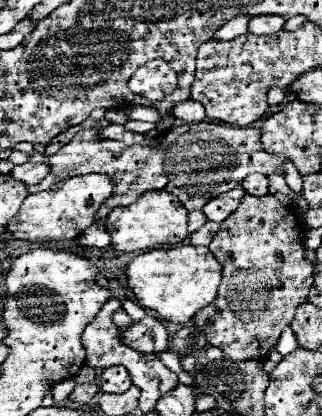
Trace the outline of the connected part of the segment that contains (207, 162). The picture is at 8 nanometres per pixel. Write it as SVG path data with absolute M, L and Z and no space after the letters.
M201 122L201 124L195 124L195 126L171 128L167 134L157 136L157 138L149 138L145 144L135 144L135 146L125 146L125 144L117 144L113 140L103 140L97 134L97 128L89 128L89 130L77 132L75 138L69 144L65 144L57 154L53 154L51 158L34 150L28 162L49 162L51 172L57 176L57 180L65 180L65 178L79 176L79 174L91 174L91 172L107 174L111 178L111 182L115 184L115 190L113 190L111 198L107 200L109 208L129 206L141 194L145 194L149 190L165 190L169 194L175 194L187 210L201 210L211 198L239 186L241 178L245 178L251 172L261 172L265 176L269 176L273 172L283 172L289 188L297 196L301 196L301 174L299 174L299 170L287 158L281 158L277 154L269 154L261 146L261 130L259 128L251 128L251 126L235 128L235 126L229 126L229 124L223 124L223 122L219 122L219 124Z

